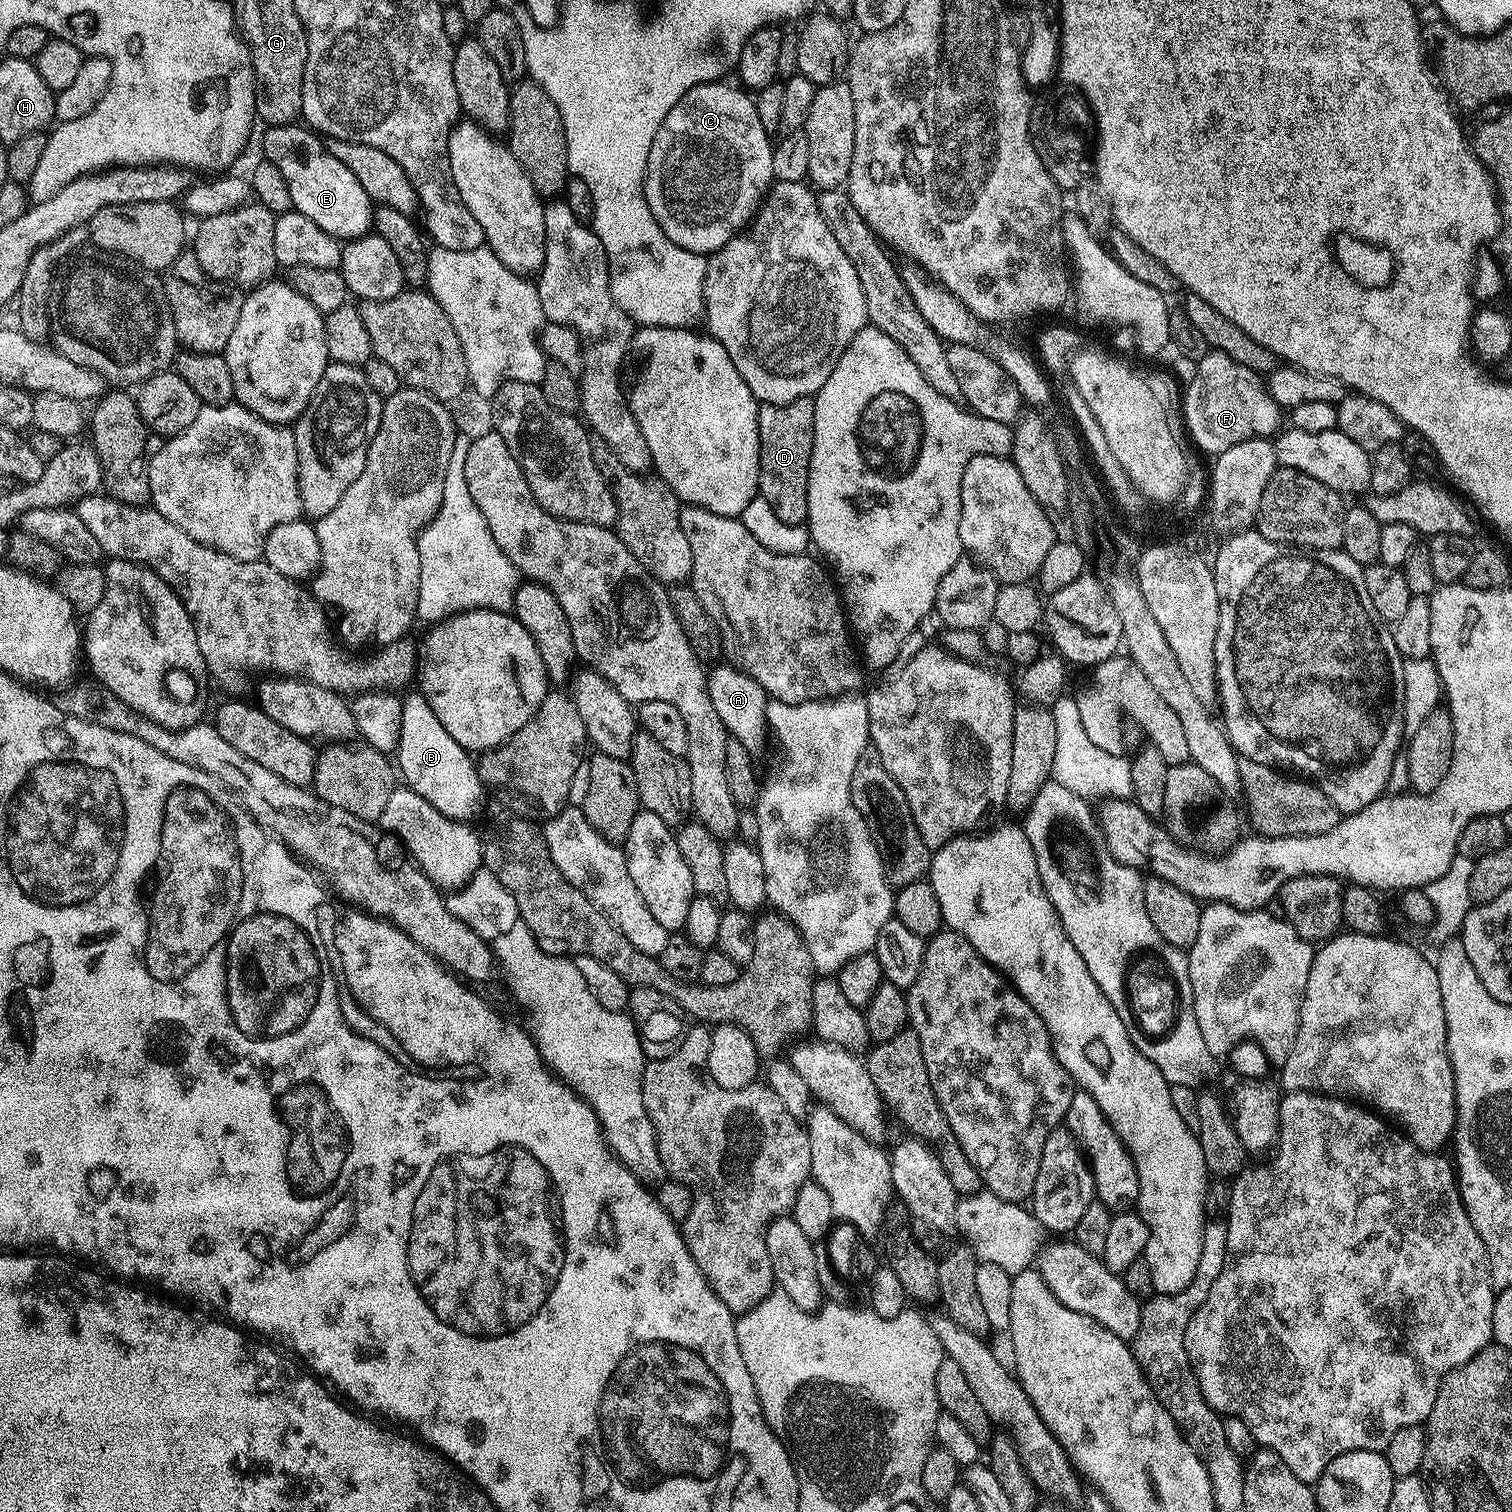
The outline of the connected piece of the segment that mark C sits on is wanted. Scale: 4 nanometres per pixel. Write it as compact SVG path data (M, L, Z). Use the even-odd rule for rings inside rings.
M713 82L694 86L662 118L650 158L646 162L644 193L650 214L662 226L662 234L682 250L707 257L718 251L730 238L744 231L760 209L768 189L772 187L772 145L770 133L758 122L756 101L735 83Z

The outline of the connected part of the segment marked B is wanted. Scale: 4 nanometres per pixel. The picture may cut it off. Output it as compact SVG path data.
M420 691L412 692L410 696L403 697L402 738L398 749L399 775L407 787L413 788L418 795L426 798L426 802L430 802L430 806L451 820L475 821L475 816L480 812L480 803L486 797L477 761L467 748L446 734L446 726L438 722L438 714L430 710L430 702L426 702Z

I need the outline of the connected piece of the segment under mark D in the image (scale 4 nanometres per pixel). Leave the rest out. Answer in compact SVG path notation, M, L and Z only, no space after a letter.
M811 396L794 398L789 404L760 404L758 414L758 442L760 443L760 491L758 495L766 498L782 518L782 522L804 524L808 519L808 479L810 478L810 458L816 448L814 430L814 410L816 401Z

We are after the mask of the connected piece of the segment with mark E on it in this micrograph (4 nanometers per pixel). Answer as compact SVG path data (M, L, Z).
M295 123L273 124L263 130L263 159L274 162L274 166L282 170L282 178L286 178L286 186L290 186L295 211L306 214L310 222L318 222L326 234L341 242L369 235L373 227L372 199L362 190L362 182L328 152L325 141L313 129Z

